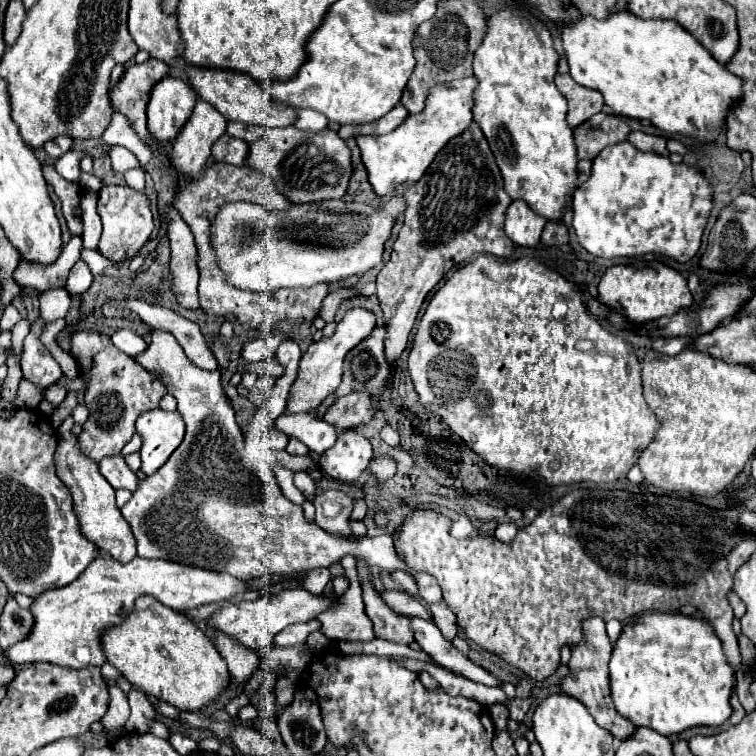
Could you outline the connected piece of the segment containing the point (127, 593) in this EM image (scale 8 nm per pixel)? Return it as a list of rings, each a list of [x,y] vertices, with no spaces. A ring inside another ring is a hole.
[[[98,554],[94,562],[68,586],[46,590],[34,598],[32,614],[36,618],[30,636],[6,650],[12,664],[50,662],[66,668],[102,666],[106,654],[102,648],[102,632],[120,626],[134,610],[138,596],[154,596],[160,604],[176,610],[196,608],[210,602],[228,600],[250,590],[246,580],[238,580],[228,572],[212,572],[168,560],[144,560],[136,556],[128,564],[120,564],[110,554]]]

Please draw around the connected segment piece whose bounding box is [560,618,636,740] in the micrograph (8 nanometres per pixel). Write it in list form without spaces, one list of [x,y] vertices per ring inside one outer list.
[[[590,618],[584,622],[584,640],[582,644],[576,644],[572,648],[572,658],[568,664],[568,676],[562,680],[560,688],[562,692],[566,692],[568,696],[580,700],[590,714],[594,716],[596,724],[606,728],[616,740],[628,740],[634,732],[636,726],[620,716],[612,704],[612,696],[610,696],[610,678],[608,678],[608,662],[610,662],[610,652],[612,652],[612,644],[608,640],[606,628],[604,628],[604,620],[602,618]]]

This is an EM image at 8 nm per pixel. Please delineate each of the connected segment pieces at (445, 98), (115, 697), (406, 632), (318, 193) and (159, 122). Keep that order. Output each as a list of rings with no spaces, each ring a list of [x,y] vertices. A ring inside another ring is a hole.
[[[476,76],[464,80],[452,80],[446,84],[438,84],[430,90],[430,98],[426,98],[426,106],[422,112],[408,116],[402,126],[392,130],[390,134],[378,136],[358,136],[356,142],[362,150],[362,162],[368,170],[368,180],[378,196],[392,194],[404,182],[416,182],[434,156],[456,136],[460,136],[472,122],[472,104],[474,90],[478,86]]]
[[[108,683],[108,691],[110,694],[108,712],[104,714],[104,718],[100,722],[108,732],[114,732],[126,724],[126,720],[130,716],[130,708],[126,694],[119,687]]]
[[[356,556],[356,568],[358,578],[362,586],[362,598],[364,598],[365,612],[374,624],[376,638],[392,640],[392,642],[409,645],[414,641],[410,620],[408,617],[392,611],[380,598],[372,584],[370,566],[364,558]]]
[[[298,128],[270,130],[264,140],[250,146],[248,164],[272,178],[278,192],[282,192],[294,204],[342,198],[352,176],[350,148],[330,128],[320,132],[306,132]]]
[[[164,78],[148,102],[148,132],[160,144],[172,144],[188,122],[196,92],[182,80]]]

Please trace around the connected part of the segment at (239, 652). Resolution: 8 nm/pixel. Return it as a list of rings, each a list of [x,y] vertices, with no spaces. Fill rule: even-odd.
[[[216,632],[214,646],[226,658],[228,670],[232,674],[232,682],[248,680],[252,676],[252,672],[260,664],[260,656],[258,654],[250,652],[248,648],[242,648],[240,644],[234,644],[234,640],[230,640],[230,636],[222,636],[222,634]]]

